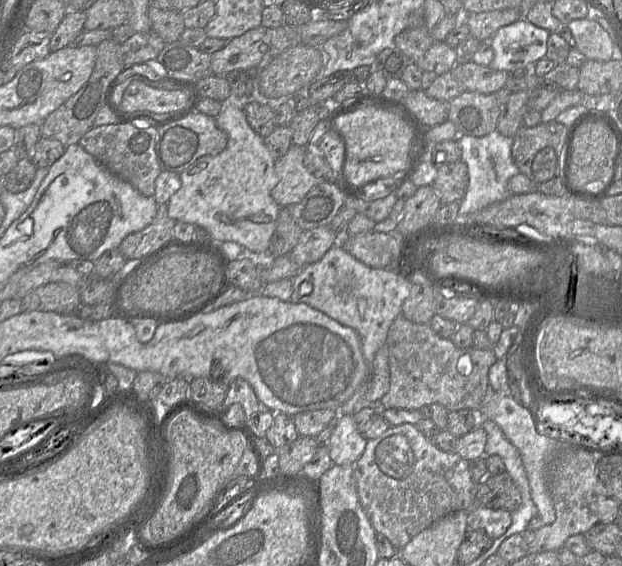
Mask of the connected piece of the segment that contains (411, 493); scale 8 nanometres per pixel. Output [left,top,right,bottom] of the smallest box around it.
[354,424,476,550]

